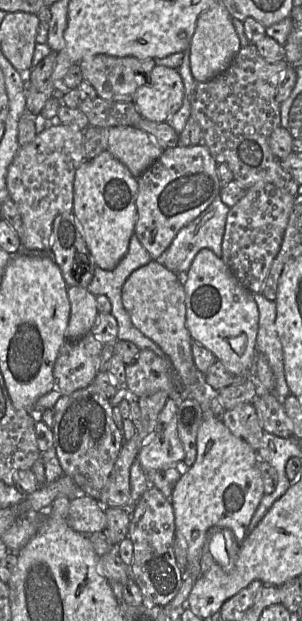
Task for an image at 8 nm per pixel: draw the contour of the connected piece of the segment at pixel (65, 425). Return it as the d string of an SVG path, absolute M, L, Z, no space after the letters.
M91 383L86 388L60 397L53 410L55 420L53 427L54 446L63 473L71 477L85 494L99 500L125 441L122 431L114 422L113 407L109 398L94 383Z

